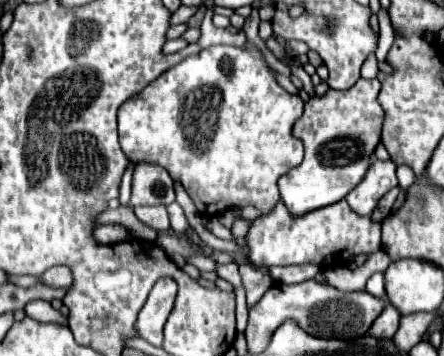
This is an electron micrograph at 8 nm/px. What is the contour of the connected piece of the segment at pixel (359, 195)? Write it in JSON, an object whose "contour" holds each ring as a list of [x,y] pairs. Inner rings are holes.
{"contour":[[[372,159],[366,177],[346,195],[346,201],[358,215],[370,215],[380,197],[394,187],[398,187],[396,163]]]}

